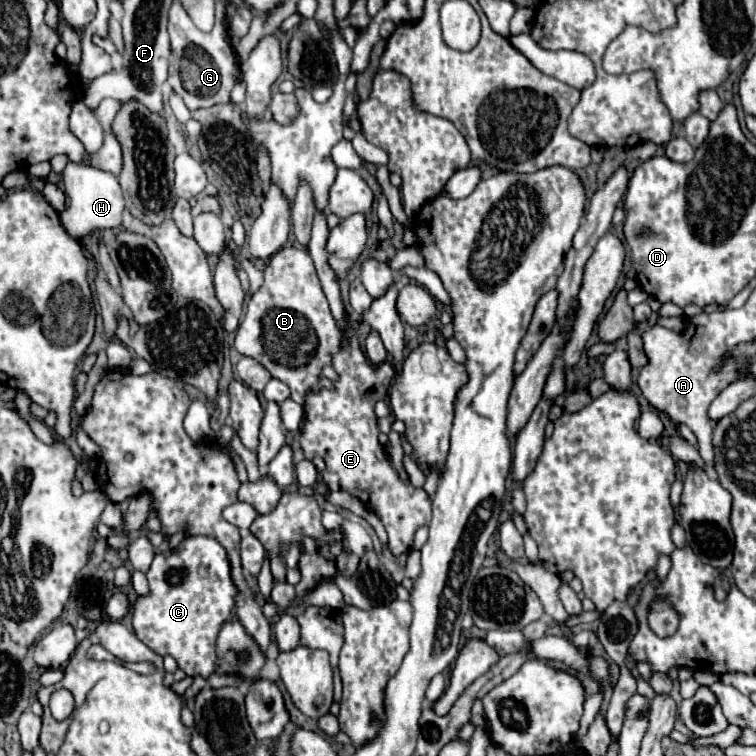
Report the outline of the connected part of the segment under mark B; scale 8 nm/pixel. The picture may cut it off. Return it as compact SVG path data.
M296 246L278 250L268 260L264 284L246 306L246 314L236 330L236 350L258 360L274 378L286 382L292 390L290 398L302 404L308 390L318 390L320 370L332 362L340 342L340 328L332 318L308 252Z

